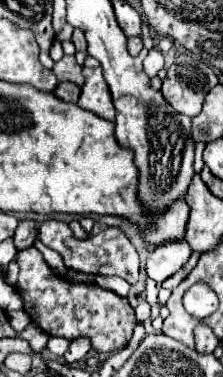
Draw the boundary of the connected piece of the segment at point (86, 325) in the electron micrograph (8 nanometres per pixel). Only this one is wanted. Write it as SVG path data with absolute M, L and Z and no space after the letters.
M36 247L18 251L16 263L20 267L18 291L24 299L24 309L42 331L68 341L86 337L90 339L92 349L98 353L112 353L128 345L136 327L136 315L128 299L122 299L96 285L76 285L56 277Z

